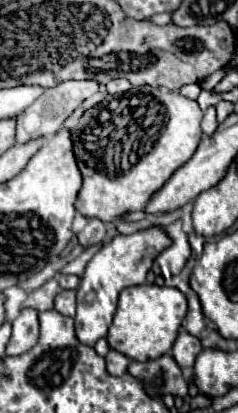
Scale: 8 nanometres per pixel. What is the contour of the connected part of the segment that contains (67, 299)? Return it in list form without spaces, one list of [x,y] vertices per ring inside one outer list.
[[[63,290],[61,294],[57,294],[57,298],[55,298],[55,310],[59,314],[73,316],[75,314],[75,290]]]

